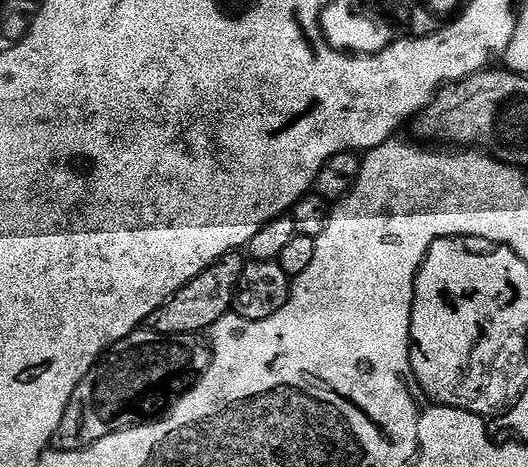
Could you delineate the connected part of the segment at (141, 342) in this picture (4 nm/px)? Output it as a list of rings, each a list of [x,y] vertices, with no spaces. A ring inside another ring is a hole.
[[[150,329],[136,331],[134,335],[121,340],[114,349],[106,352],[83,378],[81,385],[77,385],[61,417],[61,425],[55,431],[54,446],[60,451],[83,451],[118,431],[138,427],[140,423],[157,422],[175,406],[176,399],[203,378],[203,374],[210,367],[211,345],[206,338],[199,335],[162,335]]]

